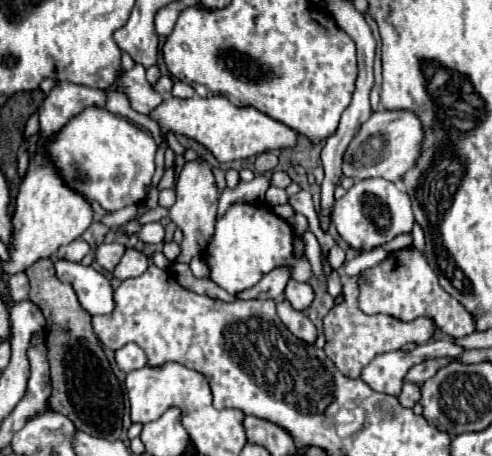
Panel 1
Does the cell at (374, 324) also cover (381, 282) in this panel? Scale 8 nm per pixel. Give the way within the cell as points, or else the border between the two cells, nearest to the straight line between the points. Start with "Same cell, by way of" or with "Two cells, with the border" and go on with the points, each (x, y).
Two cells, with the border (357, 276), (355, 285), (358, 287), (358, 310), (367, 315), (390, 315), (390, 318), (399, 319), (402, 322), (413, 322), (415, 319)

